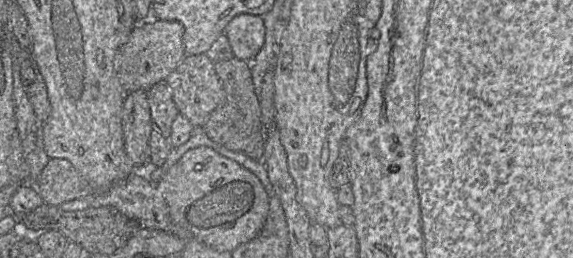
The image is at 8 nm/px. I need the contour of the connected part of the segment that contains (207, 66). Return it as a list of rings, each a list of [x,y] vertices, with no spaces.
[[[205,53],[185,55],[176,68],[167,76],[165,82],[172,91],[173,101],[179,113],[194,126],[203,126],[209,115],[224,100],[223,85],[217,76],[214,63]]]

